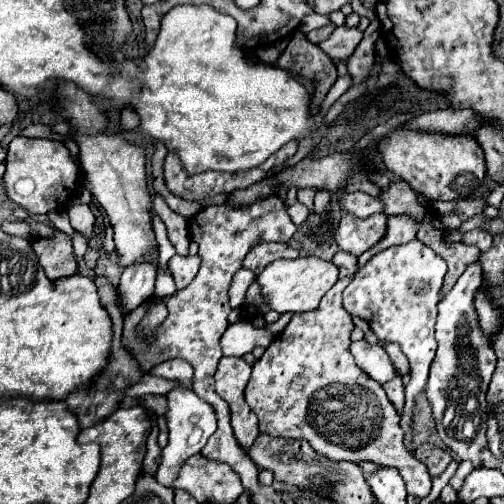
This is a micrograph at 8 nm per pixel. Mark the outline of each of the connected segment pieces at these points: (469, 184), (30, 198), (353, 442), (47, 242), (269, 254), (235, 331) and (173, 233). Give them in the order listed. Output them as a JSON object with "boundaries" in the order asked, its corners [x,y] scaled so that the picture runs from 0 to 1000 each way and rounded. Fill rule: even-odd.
{"boundaries":[[[[790,254],[754,278],[750,302],[770,337],[853,397],[921,397],[952,377],[964,349],[960,298],[940,270],[885,270]]],[[[32,270],[16,290],[8,377],[20,397],[52,413],[60,425],[87,429],[99,417],[127,417],[123,409],[143,393],[155,353],[159,333],[147,317],[139,317],[139,302],[127,290],[127,282],[95,274]]],[[[702,548],[675,552],[655,575],[651,587],[635,599],[635,611],[607,619],[607,623],[579,623],[575,643],[544,671],[544,683],[536,683],[516,714],[500,726],[500,746],[488,774],[492,806],[512,825],[512,845],[520,861],[548,865],[548,869],[579,869],[579,873],[607,873],[615,885],[663,913],[690,913],[690,917],[714,917],[730,913],[750,925],[778,925],[794,937],[794,944],[806,956],[810,980],[845,988],[857,972],[857,948],[849,940],[849,929],[829,917],[798,881],[798,853],[790,845],[794,821],[782,813],[774,794],[762,782],[762,770],[730,750],[698,714],[694,690],[694,663],[702,655],[702,639],[694,623],[679,611],[679,575],[698,560]]],[[[107,456],[99,472],[75,468],[63,476],[63,496],[71,500],[79,528],[87,532],[99,556],[115,556],[123,548],[143,548],[155,540],[155,516],[143,496],[143,468]]],[[[524,480],[512,484],[508,492],[496,496],[496,504],[484,512],[484,532],[504,536],[508,544],[520,540],[536,520],[552,516],[552,512],[591,512],[591,496],[575,492],[571,484],[548,484],[548,480]]],[[[476,635],[468,643],[456,643],[452,655],[440,663],[437,690],[440,690],[444,706],[476,710],[512,683],[536,683],[540,671],[544,667],[532,655],[508,651],[500,639],[480,639]]],[[[310,389],[310,397],[306,397],[306,417],[321,433],[321,440],[329,444],[333,476],[345,484],[349,504],[369,508],[373,504],[373,484],[377,484],[377,472],[373,472],[373,437],[353,429],[353,425],[345,425],[317,389]]]]}

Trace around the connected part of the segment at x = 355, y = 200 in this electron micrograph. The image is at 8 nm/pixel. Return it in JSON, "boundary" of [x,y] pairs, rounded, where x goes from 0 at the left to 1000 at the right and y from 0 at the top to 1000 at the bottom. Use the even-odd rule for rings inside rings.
{"boundary":[[[687,381],[683,397],[675,397],[675,409],[683,413],[683,421],[702,425],[710,433],[730,433],[746,421],[758,421],[758,401],[750,393],[730,389],[726,381]]]}

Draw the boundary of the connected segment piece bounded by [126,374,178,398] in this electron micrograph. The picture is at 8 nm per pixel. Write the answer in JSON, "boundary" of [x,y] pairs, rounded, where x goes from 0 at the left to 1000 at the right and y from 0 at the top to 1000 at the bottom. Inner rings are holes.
{"boundary":[[[286,742],[282,754],[278,754],[270,766],[262,766],[262,770],[250,774],[250,782],[262,786],[262,790],[278,790],[278,786],[290,786],[290,782],[329,782],[329,778],[341,774],[341,766],[349,766],[349,762],[353,762],[353,758]]]}

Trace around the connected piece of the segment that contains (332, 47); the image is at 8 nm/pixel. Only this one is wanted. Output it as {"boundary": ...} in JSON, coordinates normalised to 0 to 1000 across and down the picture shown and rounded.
{"boundary":[[[671,52],[659,63],[659,71],[635,87],[635,95],[663,119],[687,119],[714,87],[714,79],[718,79],[718,63],[710,56]]]}

